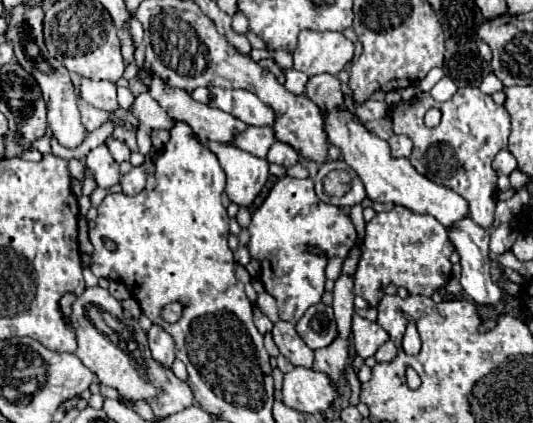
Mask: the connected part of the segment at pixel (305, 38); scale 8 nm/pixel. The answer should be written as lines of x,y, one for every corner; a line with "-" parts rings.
302,30
298,36
298,46
292,52
294,68
314,76
332,74
336,76
354,54
354,44
342,36
342,32
316,32

